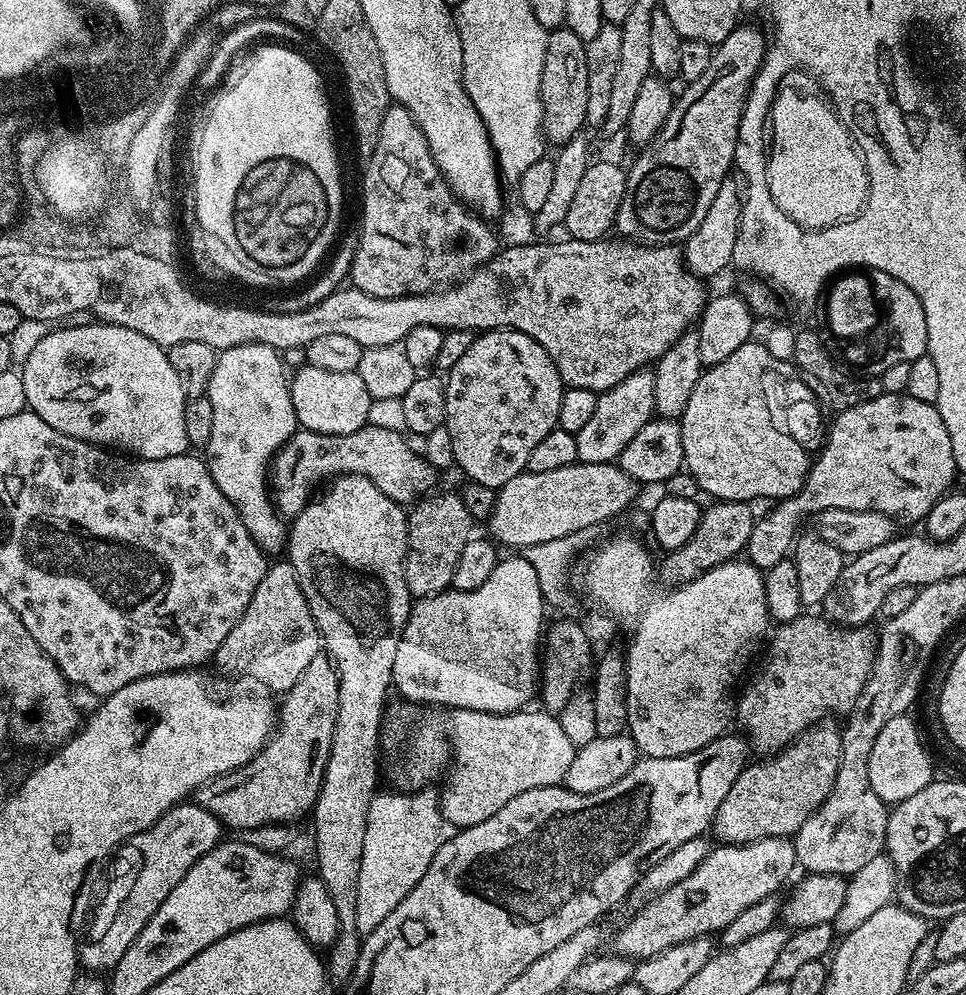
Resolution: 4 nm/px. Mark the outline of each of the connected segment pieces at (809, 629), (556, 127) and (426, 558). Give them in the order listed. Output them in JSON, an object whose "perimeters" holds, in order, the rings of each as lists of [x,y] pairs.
{"perimeters":[[[[801,614],[790,622],[779,625],[771,633],[772,641],[768,644],[768,657],[764,660],[764,665],[760,668],[760,673],[749,682],[748,685],[743,685],[742,691],[739,693],[736,707],[734,709],[735,719],[740,720],[739,731],[742,733],[745,740],[748,741],[751,751],[759,754],[761,757],[767,758],[775,753],[781,752],[783,748],[788,747],[796,737],[800,736],[809,728],[815,728],[817,724],[827,721],[831,712],[844,712],[843,714],[851,713],[852,709],[856,707],[856,699],[862,694],[862,690],[866,686],[869,676],[872,675],[872,662],[876,659],[876,645],[878,643],[878,636],[875,631],[871,632],[871,627],[868,626],[837,626],[833,621],[820,616],[807,616]]],[[[567,26],[548,32],[546,62],[542,62],[542,86],[540,97],[544,107],[544,139],[549,145],[559,146],[581,135],[586,114],[586,50],[585,41],[578,38]]],[[[460,492],[429,494],[411,505],[408,512],[408,563],[406,582],[413,597],[432,596],[445,591],[454,578],[454,566],[468,540],[473,539],[474,521],[462,502]]]]}

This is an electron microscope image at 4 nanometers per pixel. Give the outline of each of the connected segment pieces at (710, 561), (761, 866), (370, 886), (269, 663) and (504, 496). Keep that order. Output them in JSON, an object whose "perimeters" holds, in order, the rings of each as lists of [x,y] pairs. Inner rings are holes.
{"perimeters":[[[[721,500],[712,502],[709,508],[705,507],[700,514],[698,530],[690,534],[690,542],[686,546],[675,548],[667,553],[664,562],[659,563],[658,576],[668,583],[668,586],[688,584],[706,574],[712,568],[717,568],[727,560],[737,559],[747,549],[750,530],[756,524],[757,517],[752,516],[751,503],[743,500]]],[[[782,836],[762,838],[749,844],[725,844],[713,847],[708,857],[691,874],[682,878],[682,882],[651,897],[645,903],[648,905],[637,916],[632,916],[625,922],[624,929],[616,936],[615,951],[629,958],[643,958],[678,946],[680,942],[693,940],[695,936],[718,934],[726,926],[730,926],[730,922],[734,922],[734,918],[738,918],[742,910],[754,906],[754,902],[762,902],[762,898],[777,895],[781,891],[779,888],[784,883],[785,885],[789,883],[788,875],[794,870],[797,871],[797,868],[796,851],[792,840]]],[[[420,790],[408,792],[377,791],[370,802],[370,810],[366,814],[366,839],[362,841],[362,870],[358,870],[358,903],[354,906],[356,928],[361,934],[373,932],[382,922],[386,922],[389,914],[394,914],[398,902],[422,882],[422,874],[430,870],[430,862],[434,862],[434,854],[442,850],[442,846],[456,835],[457,829],[442,814],[439,803],[432,800]]],[[[272,562],[262,582],[258,582],[250,606],[246,606],[242,618],[238,618],[238,626],[234,626],[234,630],[226,634],[222,646],[218,646],[214,664],[228,676],[249,676],[265,684],[269,693],[283,694],[306,674],[306,666],[310,666],[321,652],[320,632],[302,594],[302,586],[298,586],[294,566],[287,562]]],[[[577,462],[562,466],[559,470],[525,470],[498,489],[496,508],[488,517],[486,527],[501,545],[509,544],[512,547],[509,549],[512,550],[523,550],[535,543],[555,539],[560,542],[565,539],[564,536],[584,532],[603,520],[612,520],[615,516],[622,515],[635,502],[636,488],[638,489],[638,481],[616,462]]]]}

